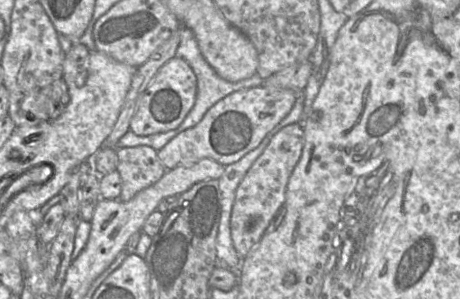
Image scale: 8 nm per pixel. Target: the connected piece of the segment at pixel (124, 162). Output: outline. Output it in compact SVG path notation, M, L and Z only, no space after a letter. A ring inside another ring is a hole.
M147 145L116 149L116 171L120 174L122 189L119 201L127 202L142 190L152 186L166 173L157 151Z

